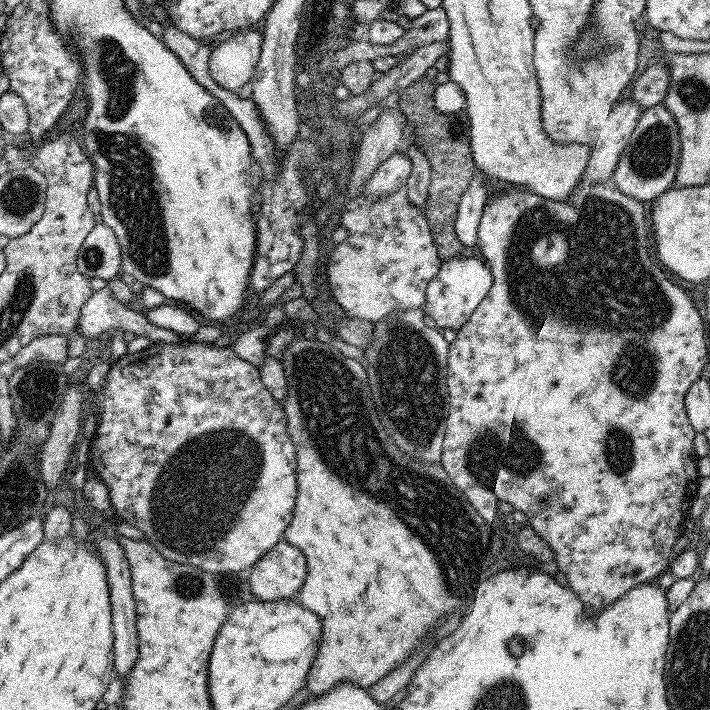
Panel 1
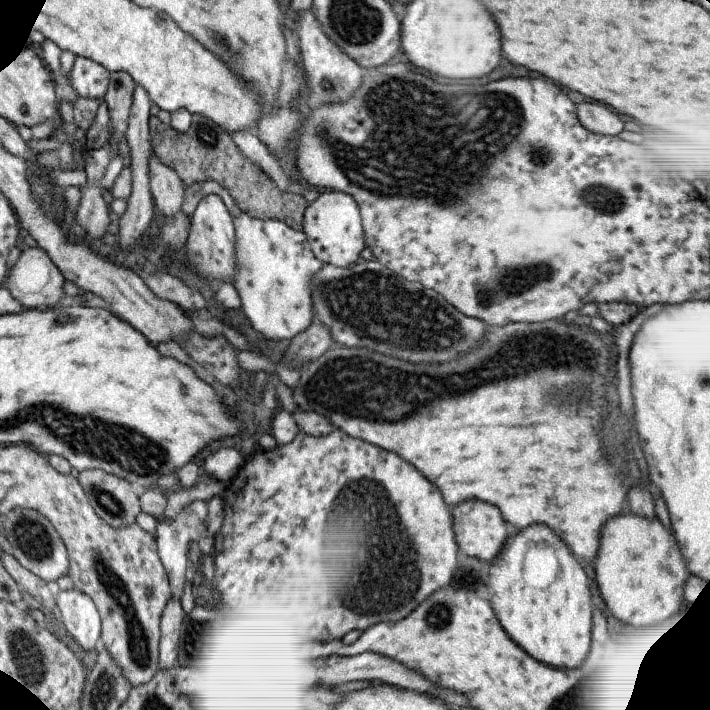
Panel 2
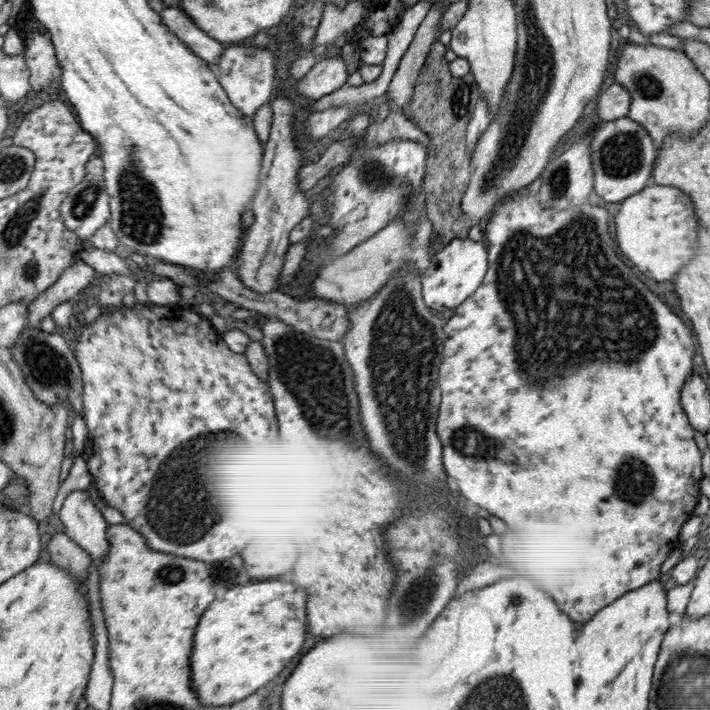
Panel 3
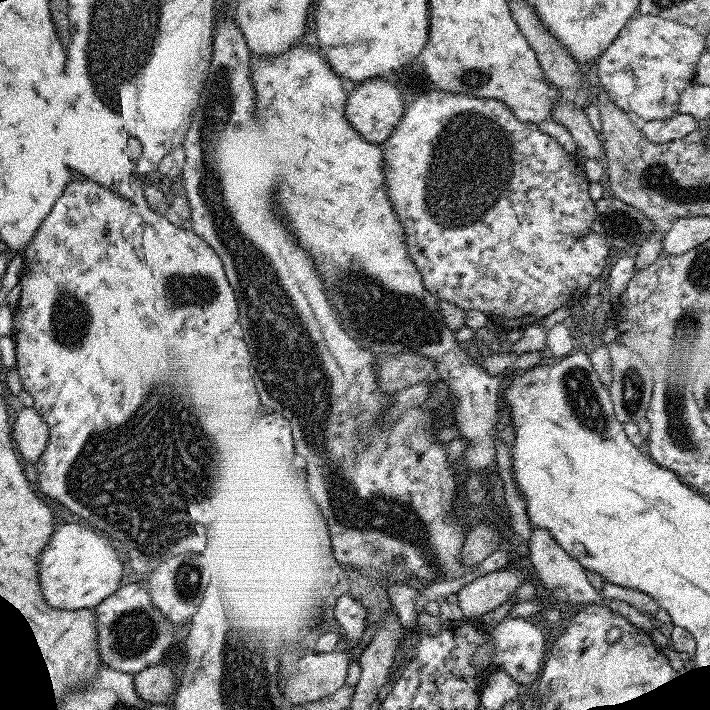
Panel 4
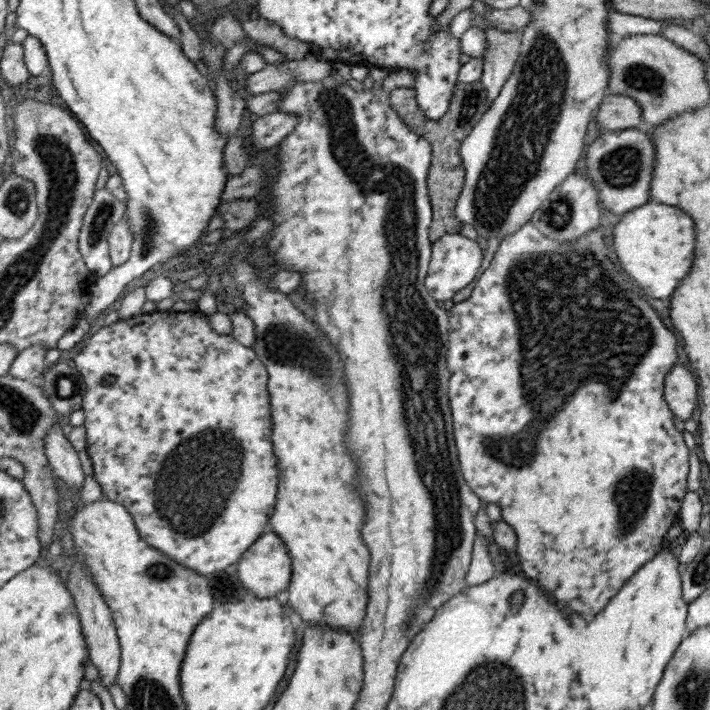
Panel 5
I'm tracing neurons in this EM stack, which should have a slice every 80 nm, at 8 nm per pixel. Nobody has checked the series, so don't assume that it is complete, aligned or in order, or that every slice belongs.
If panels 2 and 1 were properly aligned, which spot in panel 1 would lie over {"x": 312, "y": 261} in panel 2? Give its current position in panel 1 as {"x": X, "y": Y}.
{"x": 415, "y": 286}

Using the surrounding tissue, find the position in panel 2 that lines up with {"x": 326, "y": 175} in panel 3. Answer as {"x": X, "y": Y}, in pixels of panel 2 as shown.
{"x": 168, "y": 280}

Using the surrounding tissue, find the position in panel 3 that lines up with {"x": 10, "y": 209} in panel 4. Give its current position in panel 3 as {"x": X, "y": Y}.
{"x": 649, "y": 612}

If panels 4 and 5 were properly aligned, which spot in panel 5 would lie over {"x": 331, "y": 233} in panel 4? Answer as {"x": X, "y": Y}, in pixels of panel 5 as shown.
{"x": 343, "y": 459}

